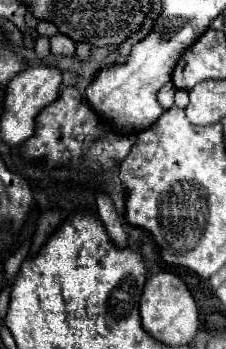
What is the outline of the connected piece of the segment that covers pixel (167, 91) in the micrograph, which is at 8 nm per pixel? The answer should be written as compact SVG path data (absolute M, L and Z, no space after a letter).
M171 82L165 84L165 86L159 90L159 102L161 102L161 106L163 106L165 110L173 106L173 94L175 94L175 90L177 90L177 88L173 88Z

